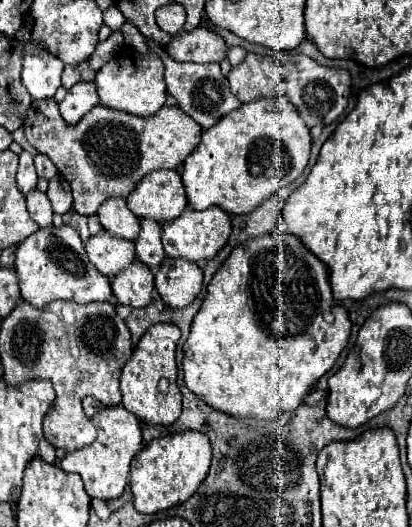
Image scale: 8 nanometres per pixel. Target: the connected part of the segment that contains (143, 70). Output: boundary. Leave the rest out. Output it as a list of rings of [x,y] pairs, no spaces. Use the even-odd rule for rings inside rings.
[[[132,46],[120,48],[120,52],[108,64],[104,64],[104,68],[100,68],[94,84],[98,88],[100,104],[140,118],[148,118],[156,114],[166,100],[164,64],[160,64],[160,58],[156,58],[154,52],[138,54],[132,50]]]

